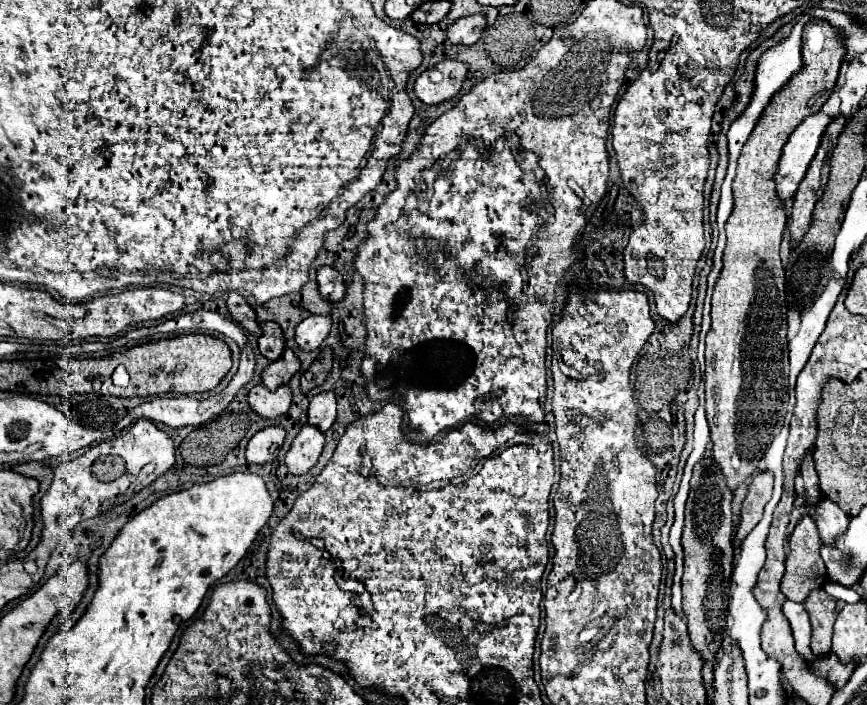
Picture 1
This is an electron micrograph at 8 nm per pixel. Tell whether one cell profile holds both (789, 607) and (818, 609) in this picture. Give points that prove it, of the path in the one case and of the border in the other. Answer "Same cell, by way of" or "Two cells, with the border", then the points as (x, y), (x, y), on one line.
Two cells, with the border (804, 603), (804, 606), (808, 611), (812, 625), (811, 649), (812, 652), (816, 653), (819, 657)

